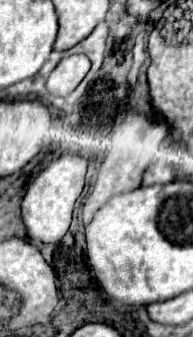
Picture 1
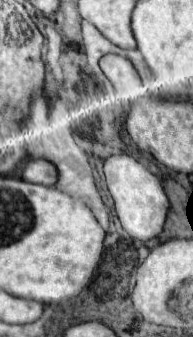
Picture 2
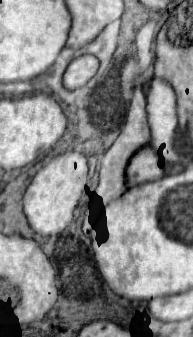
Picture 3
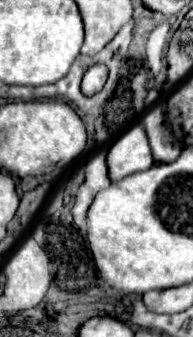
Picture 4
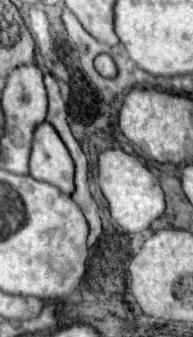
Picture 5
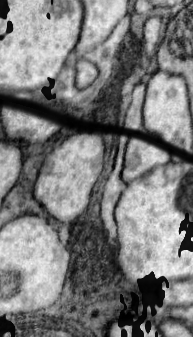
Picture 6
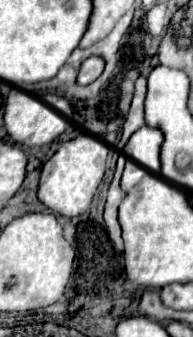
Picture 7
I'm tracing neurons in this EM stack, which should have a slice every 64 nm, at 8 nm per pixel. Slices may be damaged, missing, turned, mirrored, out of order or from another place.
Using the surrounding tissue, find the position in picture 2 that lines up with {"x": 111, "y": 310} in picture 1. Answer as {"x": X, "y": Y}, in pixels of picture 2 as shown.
{"x": 81, "y": 310}

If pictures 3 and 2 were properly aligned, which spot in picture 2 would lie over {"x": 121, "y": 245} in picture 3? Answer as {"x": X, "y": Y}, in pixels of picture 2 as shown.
{"x": 66, "y": 246}

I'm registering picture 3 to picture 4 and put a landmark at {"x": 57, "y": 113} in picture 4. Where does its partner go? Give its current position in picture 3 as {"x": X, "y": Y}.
{"x": 45, "y": 102}

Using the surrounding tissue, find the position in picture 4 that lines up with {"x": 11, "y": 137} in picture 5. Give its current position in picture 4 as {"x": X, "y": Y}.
{"x": 168, "y": 125}

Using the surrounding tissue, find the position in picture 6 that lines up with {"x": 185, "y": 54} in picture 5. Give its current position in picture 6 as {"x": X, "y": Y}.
{"x": 1, "y": 69}

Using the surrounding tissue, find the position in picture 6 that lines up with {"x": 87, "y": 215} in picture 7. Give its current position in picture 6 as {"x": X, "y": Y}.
{"x": 84, "y": 217}

